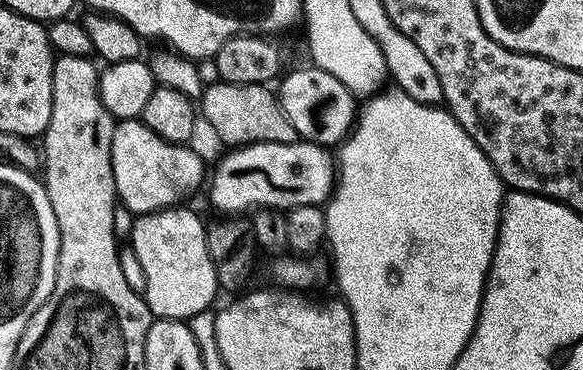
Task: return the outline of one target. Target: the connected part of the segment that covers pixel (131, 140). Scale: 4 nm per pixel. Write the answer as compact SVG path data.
M142 120L119 122L113 136L113 176L121 205L136 216L182 207L186 203L183 201L193 197L202 184L203 187L205 184L203 158L197 151L191 149L195 148L190 145L178 146L169 140L161 140L161 136L157 136L157 132L150 130Z

